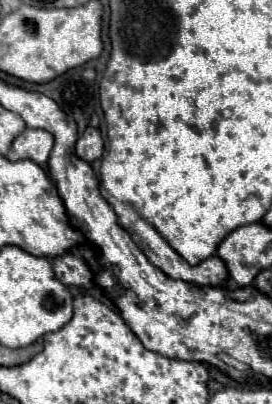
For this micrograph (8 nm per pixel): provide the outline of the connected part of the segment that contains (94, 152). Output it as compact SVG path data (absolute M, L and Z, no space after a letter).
M88 126L76 142L76 154L80 158L84 158L86 162L92 162L92 160L98 160L102 156L102 150L104 150L104 142L102 142L100 132L96 128Z

